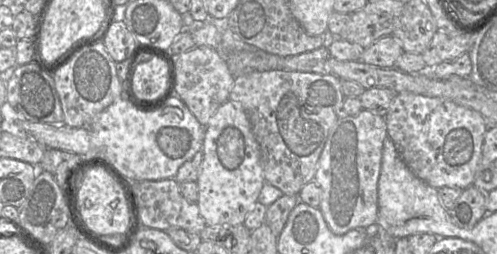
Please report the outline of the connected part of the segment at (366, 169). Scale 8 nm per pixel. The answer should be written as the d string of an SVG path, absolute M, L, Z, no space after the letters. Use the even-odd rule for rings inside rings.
M362 109L355 116L338 118L320 155L314 181L321 188L319 209L333 234L377 224L378 180L383 144L387 134L385 118Z

